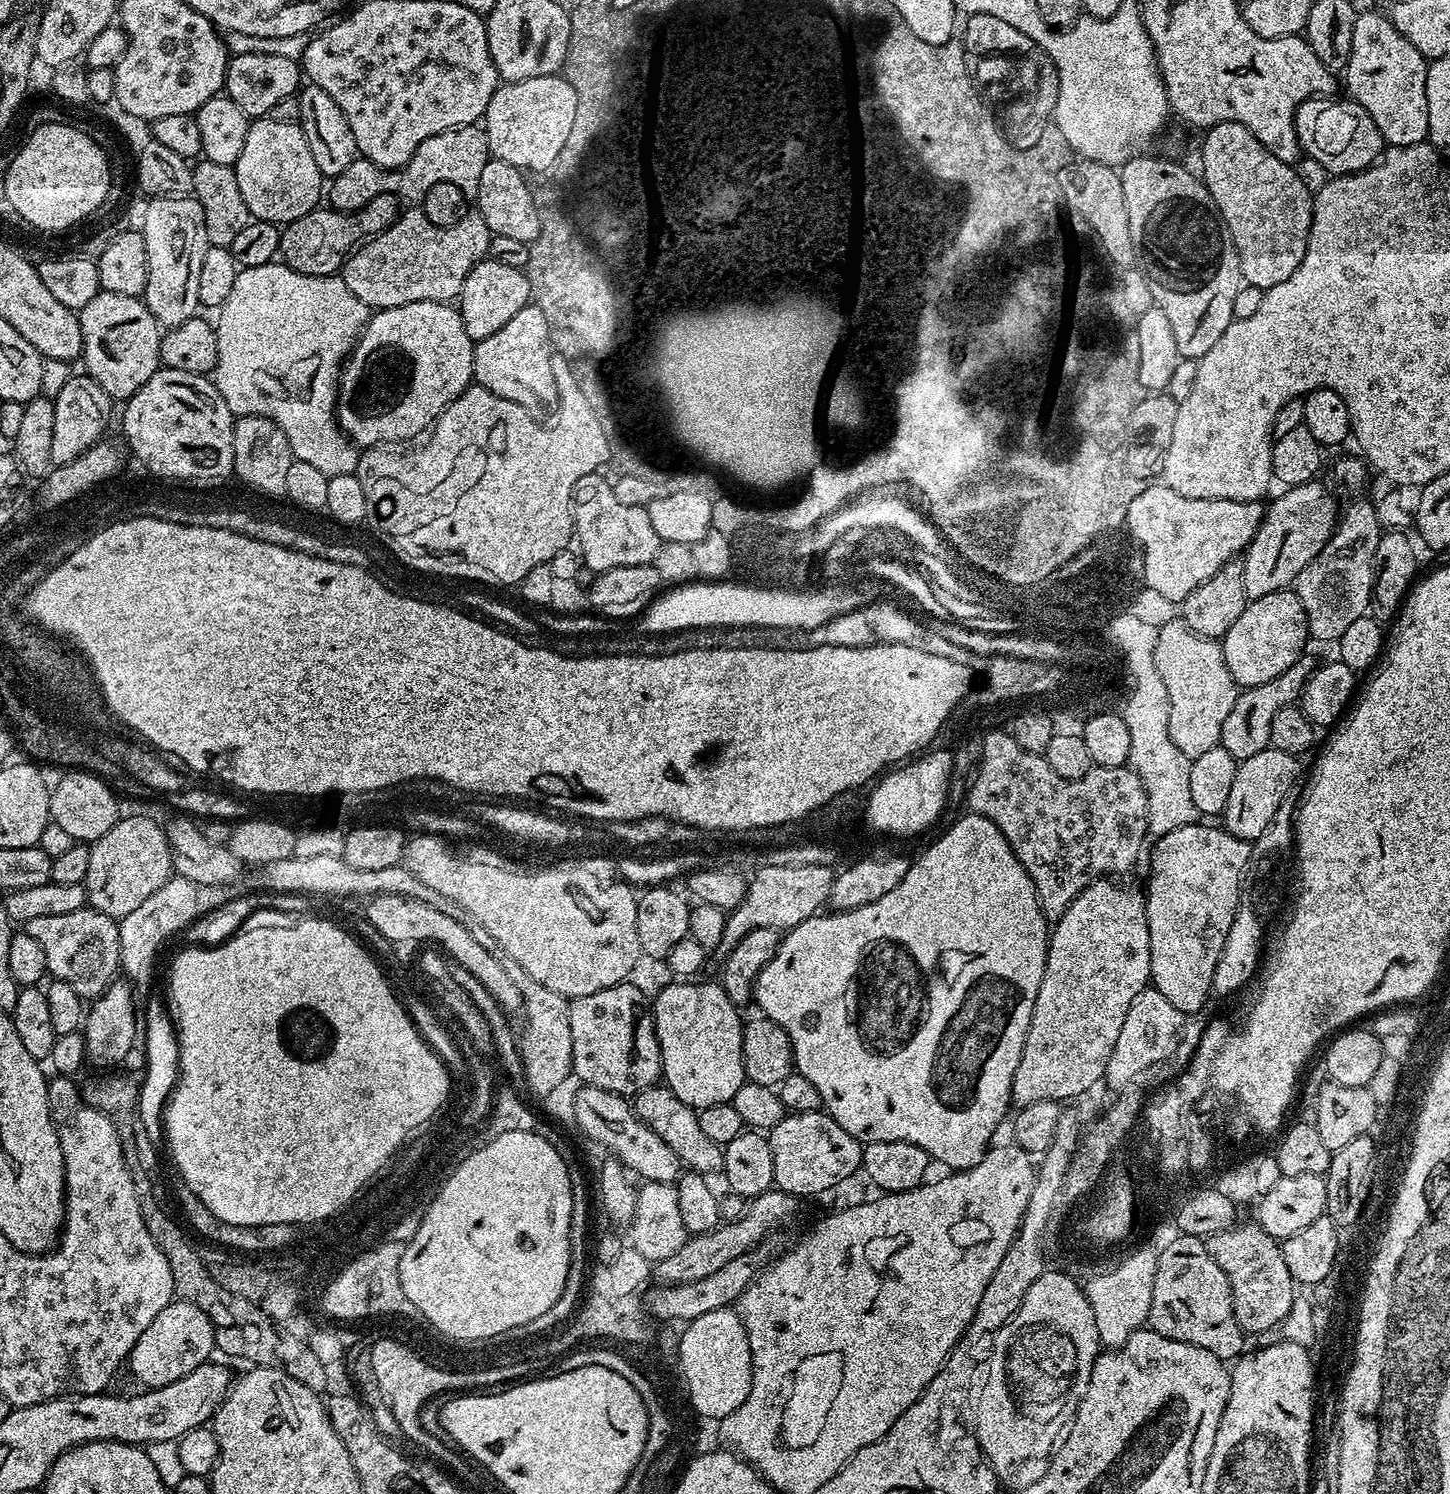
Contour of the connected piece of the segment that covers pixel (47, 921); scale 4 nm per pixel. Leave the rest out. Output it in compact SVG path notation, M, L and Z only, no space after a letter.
M83 907L70 914L54 914L50 918L30 918L22 931L30 934L46 954L47 975L52 980L66 982L82 998L95 998L117 979L121 971L120 926L106 914Z

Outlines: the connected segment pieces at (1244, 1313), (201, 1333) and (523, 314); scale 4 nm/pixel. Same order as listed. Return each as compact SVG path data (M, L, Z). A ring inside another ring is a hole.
M1237 1223L1231 1228L1215 1232L1207 1237L1206 1243L1210 1256L1230 1278L1234 1318L1245 1333L1271 1333L1290 1314L1290 1306L1298 1295L1298 1285L1293 1280L1286 1266L1286 1258L1282 1258L1280 1244L1270 1234L1260 1228L1259 1223Z
M173 1299L158 1313L158 1318L146 1326L146 1331L138 1342L134 1342L134 1350L128 1355L126 1368L132 1371L134 1379L145 1389L170 1386L170 1382L178 1382L178 1378L186 1378L190 1370L209 1363L211 1352L216 1348L214 1326L198 1306L188 1300Z
M530 302L518 310L498 334L475 341L474 347L474 380L479 387L498 394L498 398L520 404L533 414L548 412L551 408L553 411L559 405L562 393L556 368L552 365L552 329L548 327L546 314L542 314L539 304Z

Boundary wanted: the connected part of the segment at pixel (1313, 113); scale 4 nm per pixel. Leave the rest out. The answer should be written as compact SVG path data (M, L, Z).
M1313 98L1308 101L1302 112L1302 148L1316 164L1321 164L1328 171L1329 177L1348 176L1352 172L1361 172L1376 163L1385 151L1386 145L1378 126L1374 126L1374 118L1366 114L1366 110L1351 98Z

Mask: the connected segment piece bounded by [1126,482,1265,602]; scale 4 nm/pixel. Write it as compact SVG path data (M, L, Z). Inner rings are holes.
M1152 482L1130 502L1126 532L1129 537L1140 535L1140 539L1148 548L1148 579L1155 585L1153 590L1162 598L1182 602L1199 584L1206 582L1206 578L1213 576L1223 564L1239 557L1247 549L1248 543L1252 541L1258 526L1264 520L1264 510L1265 505L1255 500L1186 498L1170 490L1163 482Z

